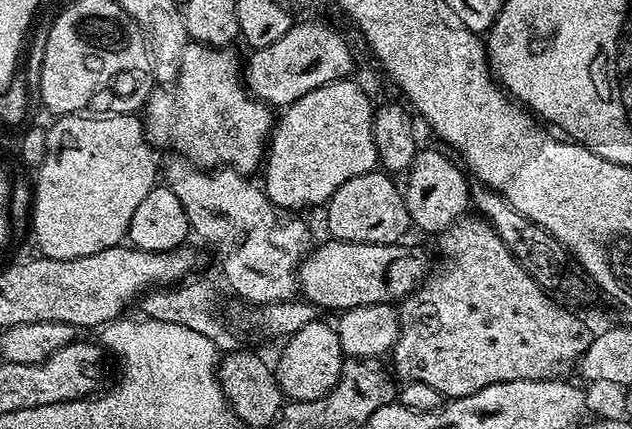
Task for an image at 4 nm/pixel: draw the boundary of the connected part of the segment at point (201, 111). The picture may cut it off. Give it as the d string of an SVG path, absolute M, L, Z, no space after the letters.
M188 43L183 57L179 59L179 78L175 86L179 88L152 91L145 105L147 116L142 117L143 127L152 145L160 149L176 148L180 157L190 160L204 170L211 170L216 166L230 166L244 174L258 173L267 154L273 127L272 109L263 101L249 95L241 79L241 56L239 60L238 54L231 51L235 50L230 47L210 48L208 44Z

